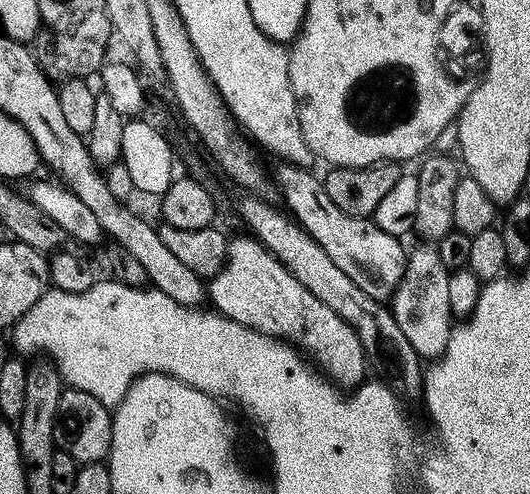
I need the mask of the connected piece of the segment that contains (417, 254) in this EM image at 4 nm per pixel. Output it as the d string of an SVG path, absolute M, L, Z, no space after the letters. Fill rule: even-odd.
M419 243L419 246L408 252L404 275L389 303L393 312L393 318L399 327L402 328L403 335L410 340L411 347L415 348L416 353L427 361L436 360L444 354L450 339L453 316L449 305L449 274L450 270L443 265L436 246L431 243Z

